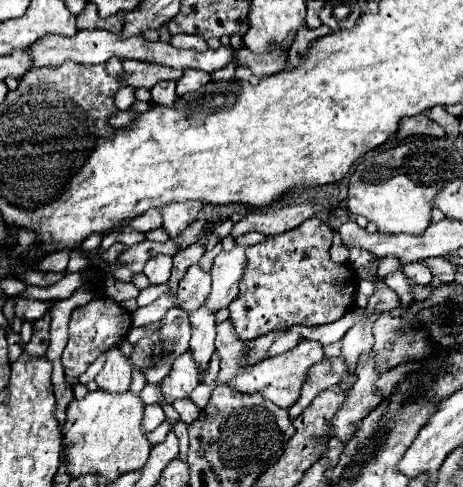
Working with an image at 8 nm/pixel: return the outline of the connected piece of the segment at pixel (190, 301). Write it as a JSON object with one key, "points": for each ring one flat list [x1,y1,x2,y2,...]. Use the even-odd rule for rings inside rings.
{"points":[[197,264,187,270,183,280,179,282,179,298,177,306,185,312,193,312,193,308,199,308,205,298,211,292,211,274,203,272]]}

